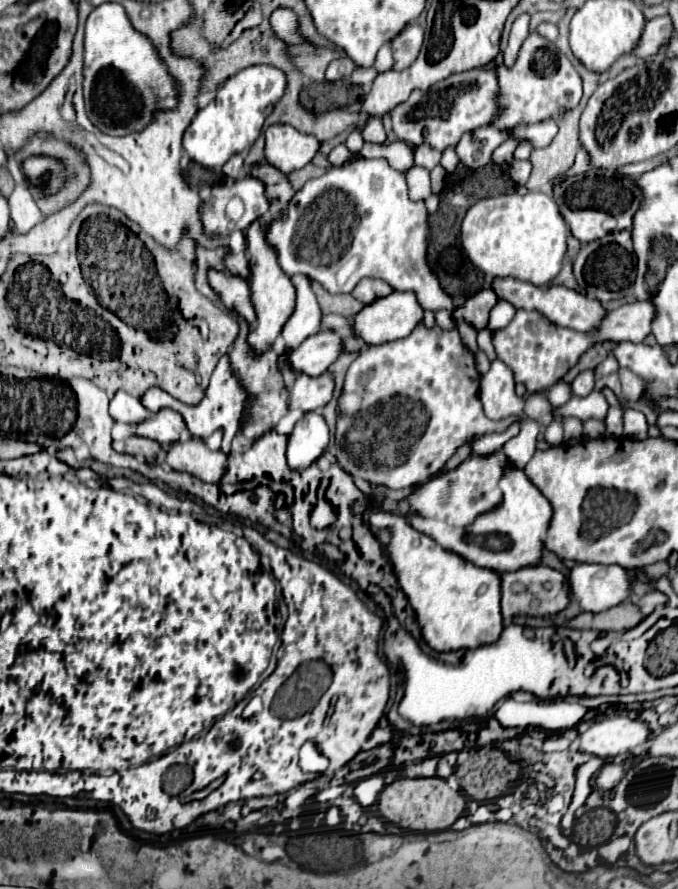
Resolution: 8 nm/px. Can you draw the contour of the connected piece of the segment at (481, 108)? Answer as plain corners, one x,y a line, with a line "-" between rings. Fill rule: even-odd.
496,59
494,69
480,67
464,73
454,73
426,91
420,89
414,91
404,105
398,105
390,113
394,123
394,133
406,143
428,145
436,151
444,151
446,147
456,147
464,133
490,125
502,113
498,103
500,97
500,85
496,75
498,65
500,59

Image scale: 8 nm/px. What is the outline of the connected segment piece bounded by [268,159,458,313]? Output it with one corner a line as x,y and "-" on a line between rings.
358,159
348,167
332,167
322,177
310,179
292,199
288,219
284,223
270,221
268,243
276,247
280,267
288,277
304,273
310,279
320,281
328,293
352,293
364,277
372,277
384,279
396,291
414,291
426,311
436,313
448,309
452,313
458,307
428,267
428,211
424,201
412,201
408,197
406,175
392,169
386,159

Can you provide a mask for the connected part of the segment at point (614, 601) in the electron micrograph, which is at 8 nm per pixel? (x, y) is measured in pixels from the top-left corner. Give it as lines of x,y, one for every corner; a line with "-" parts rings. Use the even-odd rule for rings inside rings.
578,563
570,571
570,591
584,611
608,611
632,595
630,571
620,565

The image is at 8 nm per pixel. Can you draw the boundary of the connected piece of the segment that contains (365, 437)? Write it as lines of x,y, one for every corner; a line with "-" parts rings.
418,325
408,337
382,345
370,345
350,365
342,395
338,399
336,421
336,459
352,477
388,489
404,489
424,483
438,473
458,447
484,433
504,431
508,421
492,421
484,415
480,401
480,373
474,353
462,343
456,329
426,329

